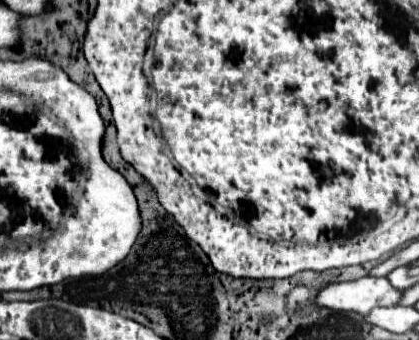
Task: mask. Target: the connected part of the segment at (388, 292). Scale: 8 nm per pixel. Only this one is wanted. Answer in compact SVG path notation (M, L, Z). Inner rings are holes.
M359 278L351 282L333 282L317 292L315 306L333 312L357 312L361 316L377 306L393 306L401 298L399 290L389 286L387 278Z

